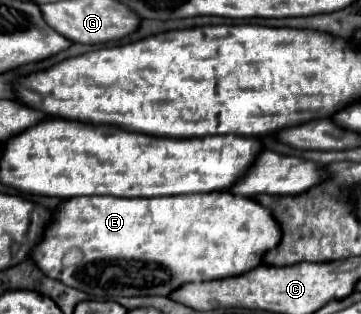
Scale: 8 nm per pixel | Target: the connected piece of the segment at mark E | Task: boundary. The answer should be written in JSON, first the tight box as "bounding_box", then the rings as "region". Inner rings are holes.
{"bounding_box":[31,192,281,298],"region":[[[231,192],[159,196],[159,198],[115,198],[115,196],[79,196],[65,200],[45,238],[31,252],[31,260],[51,278],[83,290],[95,298],[117,296],[167,296],[189,282],[221,280],[241,276],[257,268],[263,254],[281,242],[281,228],[273,214],[253,198]],[[69,248],[83,250],[79,268],[65,268],[61,258]]]}

